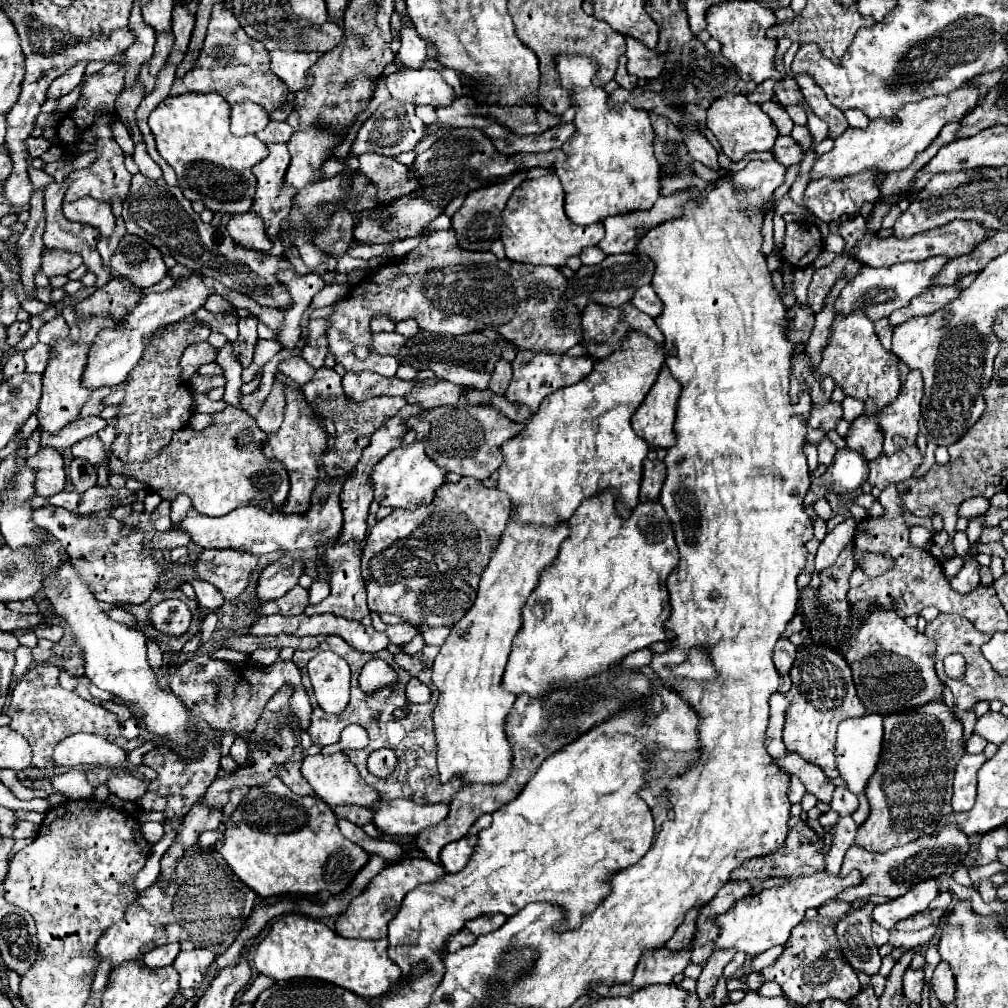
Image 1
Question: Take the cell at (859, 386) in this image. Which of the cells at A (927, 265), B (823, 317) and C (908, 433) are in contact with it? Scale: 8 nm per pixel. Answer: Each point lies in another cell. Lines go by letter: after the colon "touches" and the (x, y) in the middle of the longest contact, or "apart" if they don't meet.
A: touches (857, 310)
B: touches (825, 343)
C: touches (892, 402)

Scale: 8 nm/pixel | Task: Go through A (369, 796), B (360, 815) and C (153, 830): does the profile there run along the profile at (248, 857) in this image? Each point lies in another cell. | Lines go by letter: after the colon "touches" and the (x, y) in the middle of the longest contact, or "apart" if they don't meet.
A: touches (323, 801)
B: touches (334, 813)
C: apart

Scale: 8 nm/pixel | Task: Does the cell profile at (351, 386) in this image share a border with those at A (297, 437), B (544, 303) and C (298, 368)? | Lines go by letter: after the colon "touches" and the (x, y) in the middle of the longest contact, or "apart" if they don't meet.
A: apart
B: touches (373, 372)
C: apart

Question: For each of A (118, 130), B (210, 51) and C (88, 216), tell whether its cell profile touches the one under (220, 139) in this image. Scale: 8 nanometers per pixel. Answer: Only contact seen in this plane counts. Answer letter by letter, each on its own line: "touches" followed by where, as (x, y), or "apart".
A: apart
B: touches (204, 92)
C: apart

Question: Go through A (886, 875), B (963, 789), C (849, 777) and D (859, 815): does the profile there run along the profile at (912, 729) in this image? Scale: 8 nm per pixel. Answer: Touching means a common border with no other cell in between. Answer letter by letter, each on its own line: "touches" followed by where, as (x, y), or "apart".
A: touches (898, 846)
B: touches (952, 782)
C: touches (879, 757)
D: touches (869, 809)

